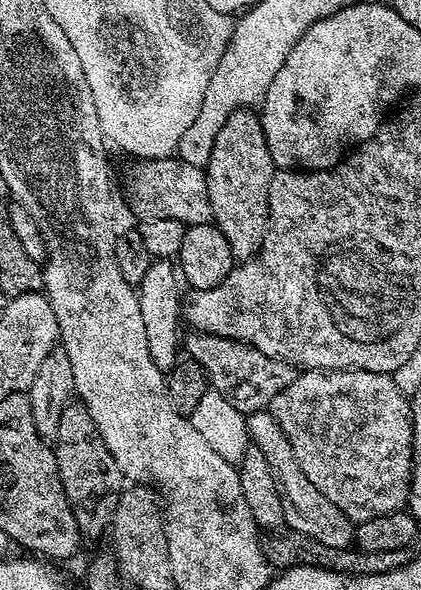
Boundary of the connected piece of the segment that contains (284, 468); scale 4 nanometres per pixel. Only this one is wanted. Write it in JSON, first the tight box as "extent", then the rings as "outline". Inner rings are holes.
{"extent":[246,410,355,546],"outline":[[[269,410],[253,412],[247,418],[246,431],[250,434],[252,446],[264,455],[271,469],[272,480],[276,483],[280,501],[283,503],[285,526],[289,530],[299,531],[320,541],[320,545],[351,546],[354,541],[355,524],[351,523],[343,511],[336,509],[336,505],[332,505],[332,501],[328,501],[328,497],[324,497],[324,493],[320,493],[320,489],[316,489],[316,485],[312,485],[308,477],[304,477],[304,469],[300,469],[292,453],[292,444],[289,443],[288,437],[284,437],[284,429],[276,425]]]}

